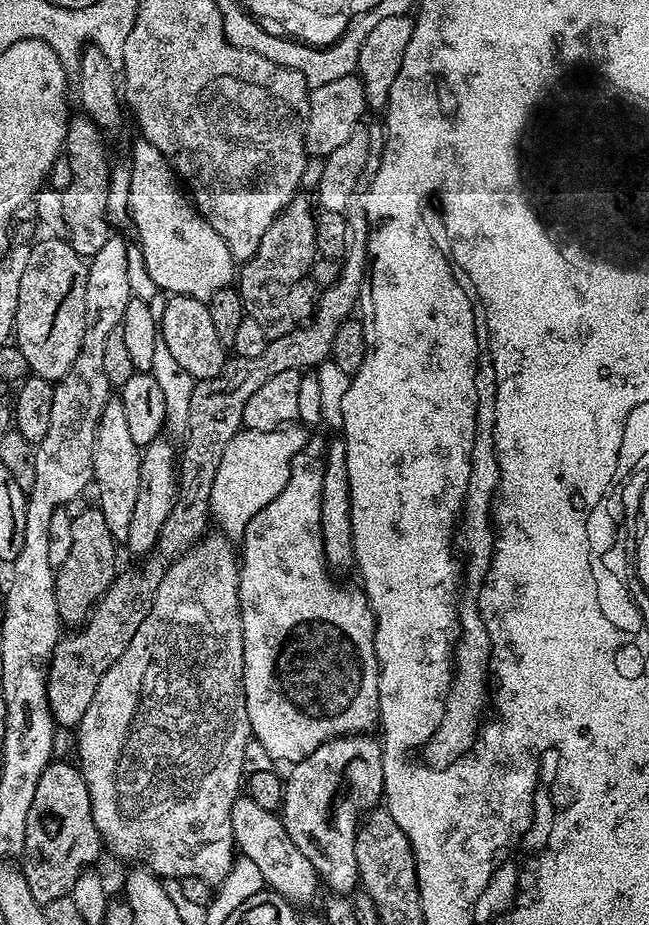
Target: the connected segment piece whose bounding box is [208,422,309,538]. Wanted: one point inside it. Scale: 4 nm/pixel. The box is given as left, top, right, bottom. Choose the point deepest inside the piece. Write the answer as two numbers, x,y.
255,468

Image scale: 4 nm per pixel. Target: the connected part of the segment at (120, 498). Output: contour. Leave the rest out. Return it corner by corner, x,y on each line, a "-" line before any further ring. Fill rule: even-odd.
118,398
109,399
98,422
92,479
94,488
100,491
100,512
106,518
106,526
110,526
113,538
118,542
127,541
130,520
134,518
134,506
138,503
141,455
141,449
137,448
130,434
123,402

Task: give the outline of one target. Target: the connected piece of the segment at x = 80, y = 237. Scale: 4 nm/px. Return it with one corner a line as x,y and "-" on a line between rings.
85,114
73,115
68,121
63,155
70,162
70,186
63,192
66,239
75,252
91,258
106,246
108,229
108,199
112,196
112,164
108,161
105,133
99,124

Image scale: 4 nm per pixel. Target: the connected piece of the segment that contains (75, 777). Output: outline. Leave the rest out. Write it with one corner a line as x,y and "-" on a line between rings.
75,763
49,764
42,778
38,778
38,790
34,790
34,802
26,818
22,871
30,894
34,894
41,906
69,895
80,873
95,865
92,863
99,858
100,852
100,831
94,826
90,794
79,767

